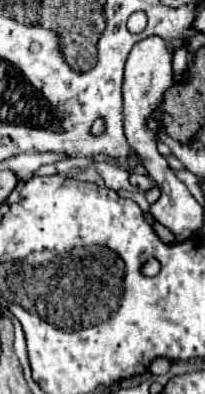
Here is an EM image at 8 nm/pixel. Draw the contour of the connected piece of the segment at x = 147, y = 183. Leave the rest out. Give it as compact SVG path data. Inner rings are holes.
M136 173L130 175L130 183L144 192L148 191L154 185L154 182L148 175L140 175Z

